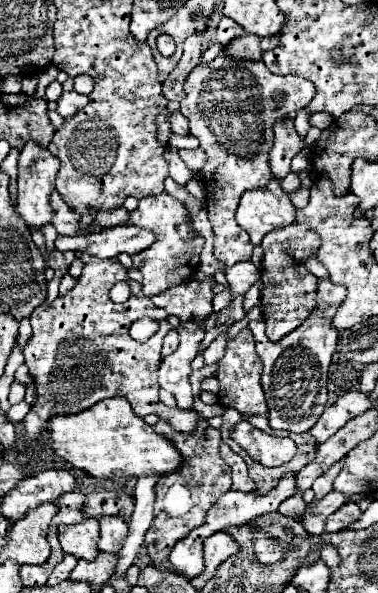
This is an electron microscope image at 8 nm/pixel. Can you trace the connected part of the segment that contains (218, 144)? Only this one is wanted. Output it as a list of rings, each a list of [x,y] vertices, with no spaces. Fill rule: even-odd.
[[[220,54],[212,62],[196,66],[188,74],[188,78],[184,82],[184,90],[186,90],[186,98],[182,100],[180,112],[190,122],[190,134],[200,140],[200,148],[208,154],[208,160],[202,168],[202,174],[204,174],[202,184],[206,190],[208,218],[214,228],[214,248],[216,248],[214,254],[226,266],[234,266],[236,262],[250,260],[252,248],[254,248],[250,244],[248,234],[234,220],[240,196],[250,188],[262,188],[270,182],[272,176],[270,176],[270,166],[268,166],[268,152],[274,142],[272,126],[276,124],[276,120],[286,118],[288,112],[296,112],[296,110],[304,108],[314,96],[314,86],[308,80],[302,80],[298,76],[272,74],[262,60],[258,60],[258,62],[256,60],[234,60],[226,54]],[[278,94],[284,96],[282,106],[276,106],[276,102],[274,102],[274,98]]]

